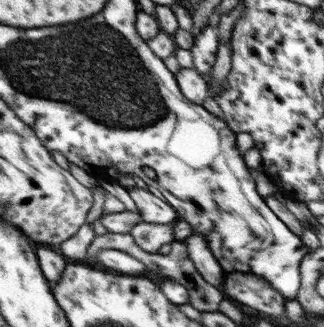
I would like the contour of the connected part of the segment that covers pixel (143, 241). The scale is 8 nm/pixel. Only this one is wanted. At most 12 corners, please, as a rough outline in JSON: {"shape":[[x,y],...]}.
{"shape":[[137,223],[130,234],[142,251],[158,254],[175,241],[174,223]]}

